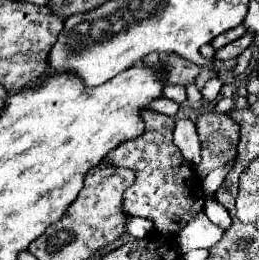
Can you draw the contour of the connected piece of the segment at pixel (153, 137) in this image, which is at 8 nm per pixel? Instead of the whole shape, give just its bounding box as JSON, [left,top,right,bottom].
[105,109,205,235]

